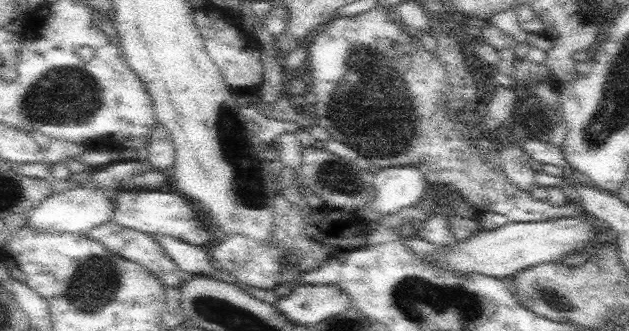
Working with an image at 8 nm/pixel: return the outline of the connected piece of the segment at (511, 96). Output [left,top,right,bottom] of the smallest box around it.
[479,86,518,133]

